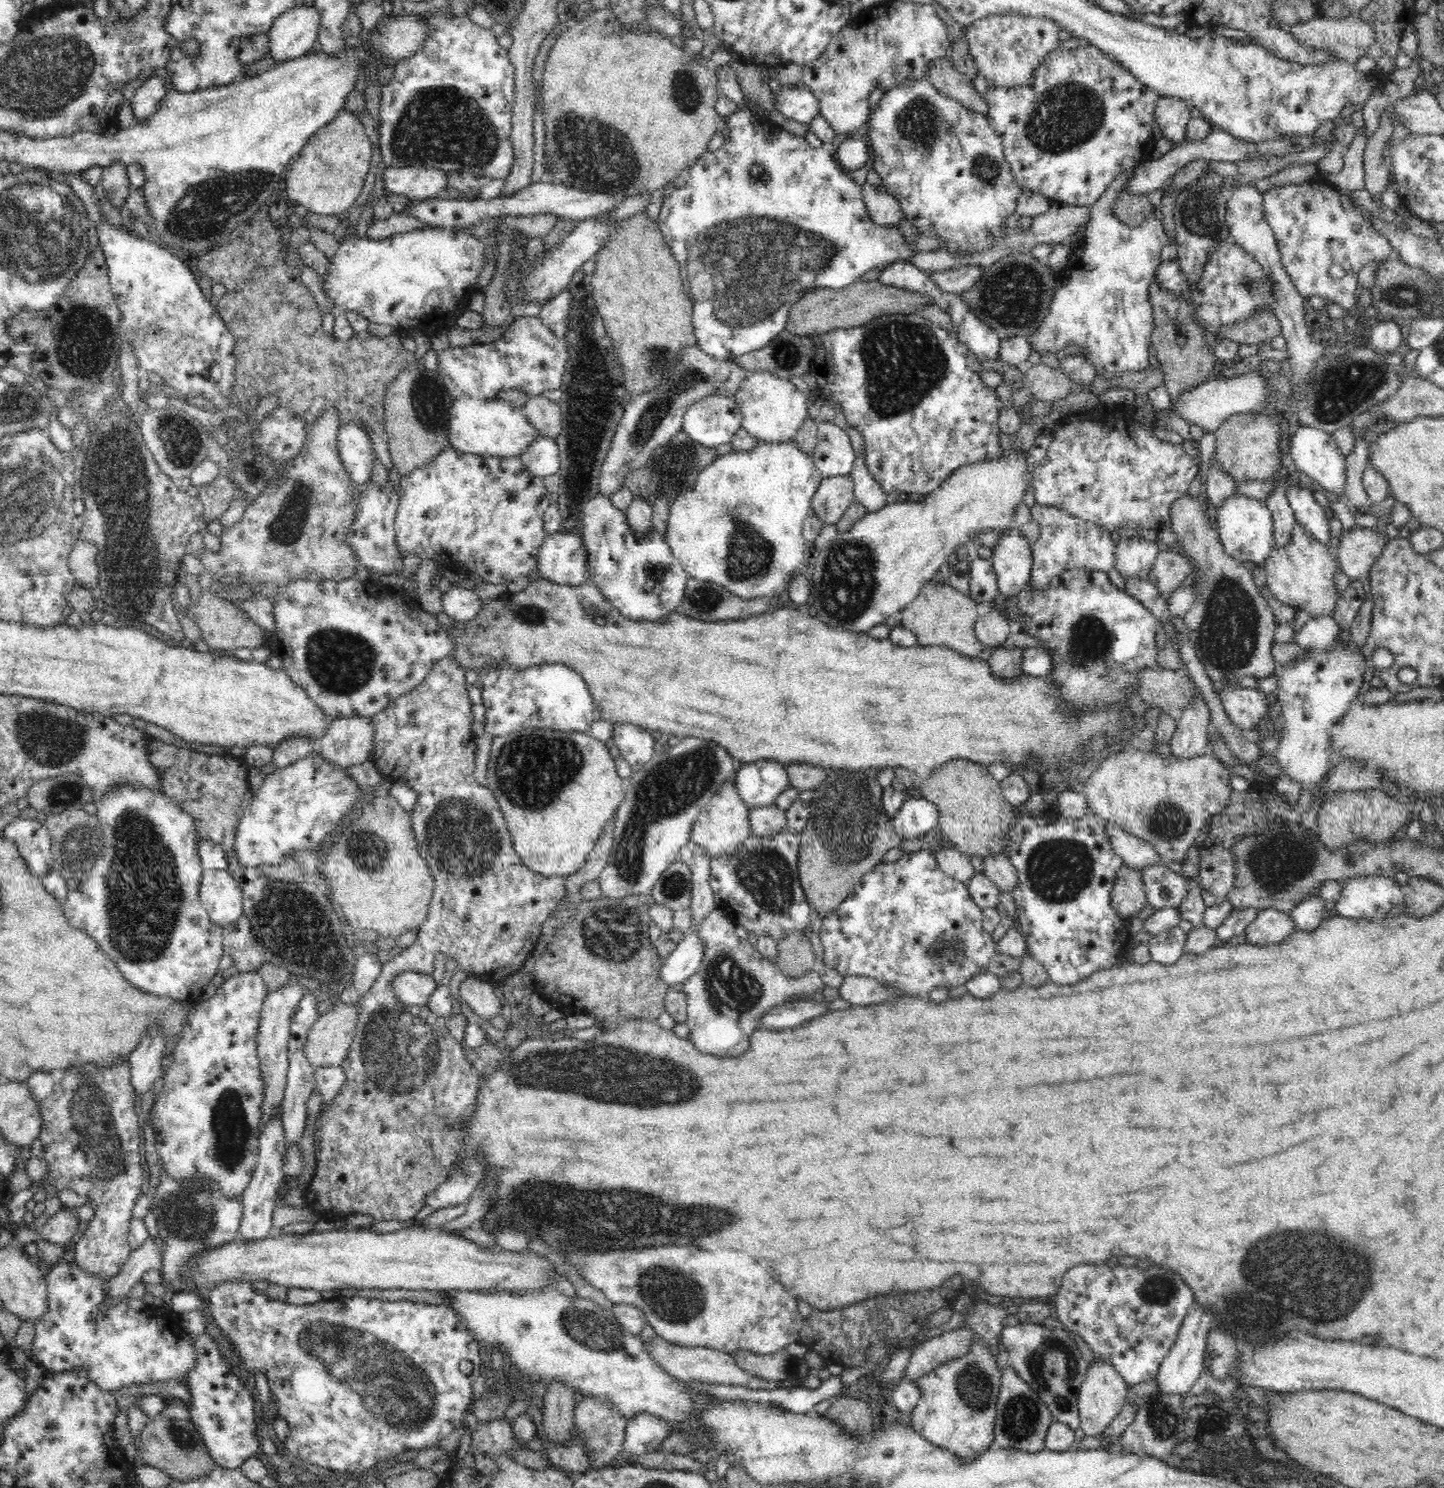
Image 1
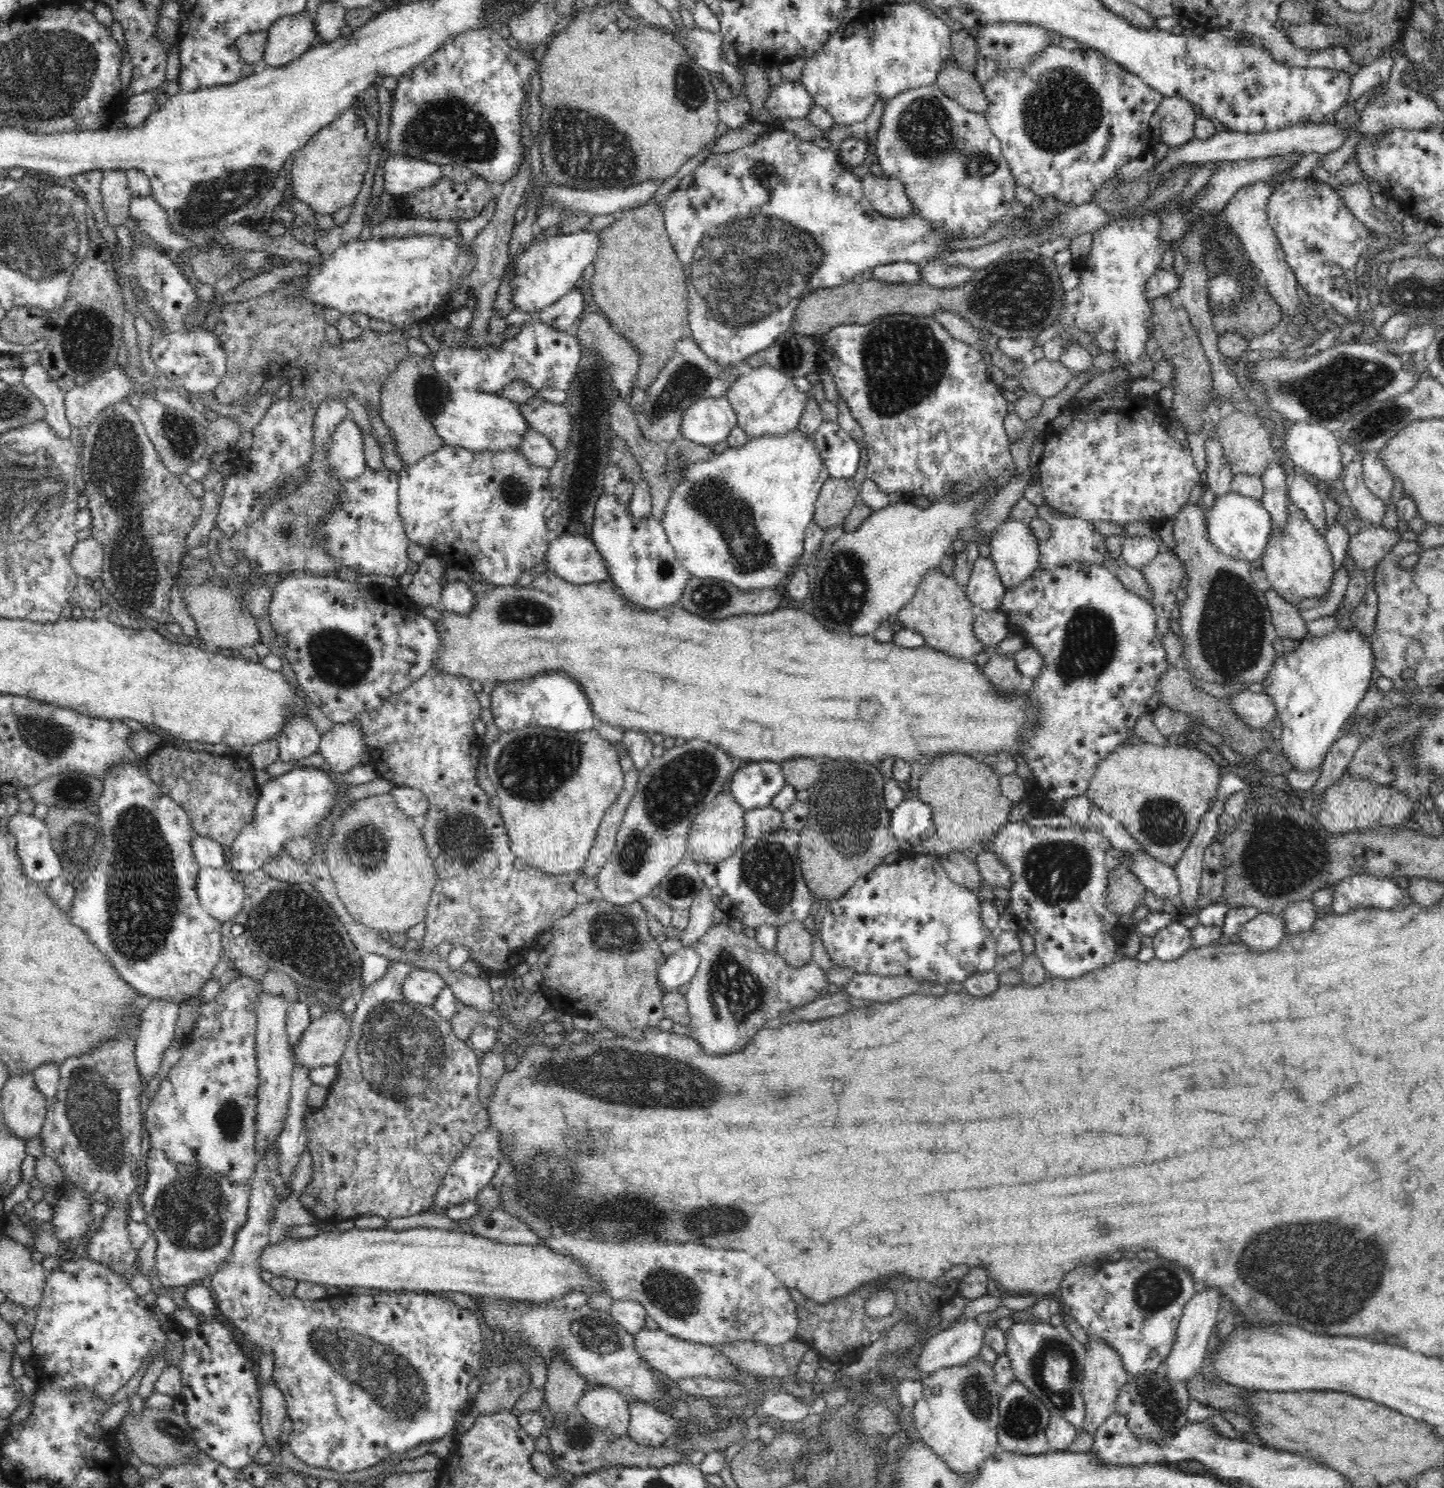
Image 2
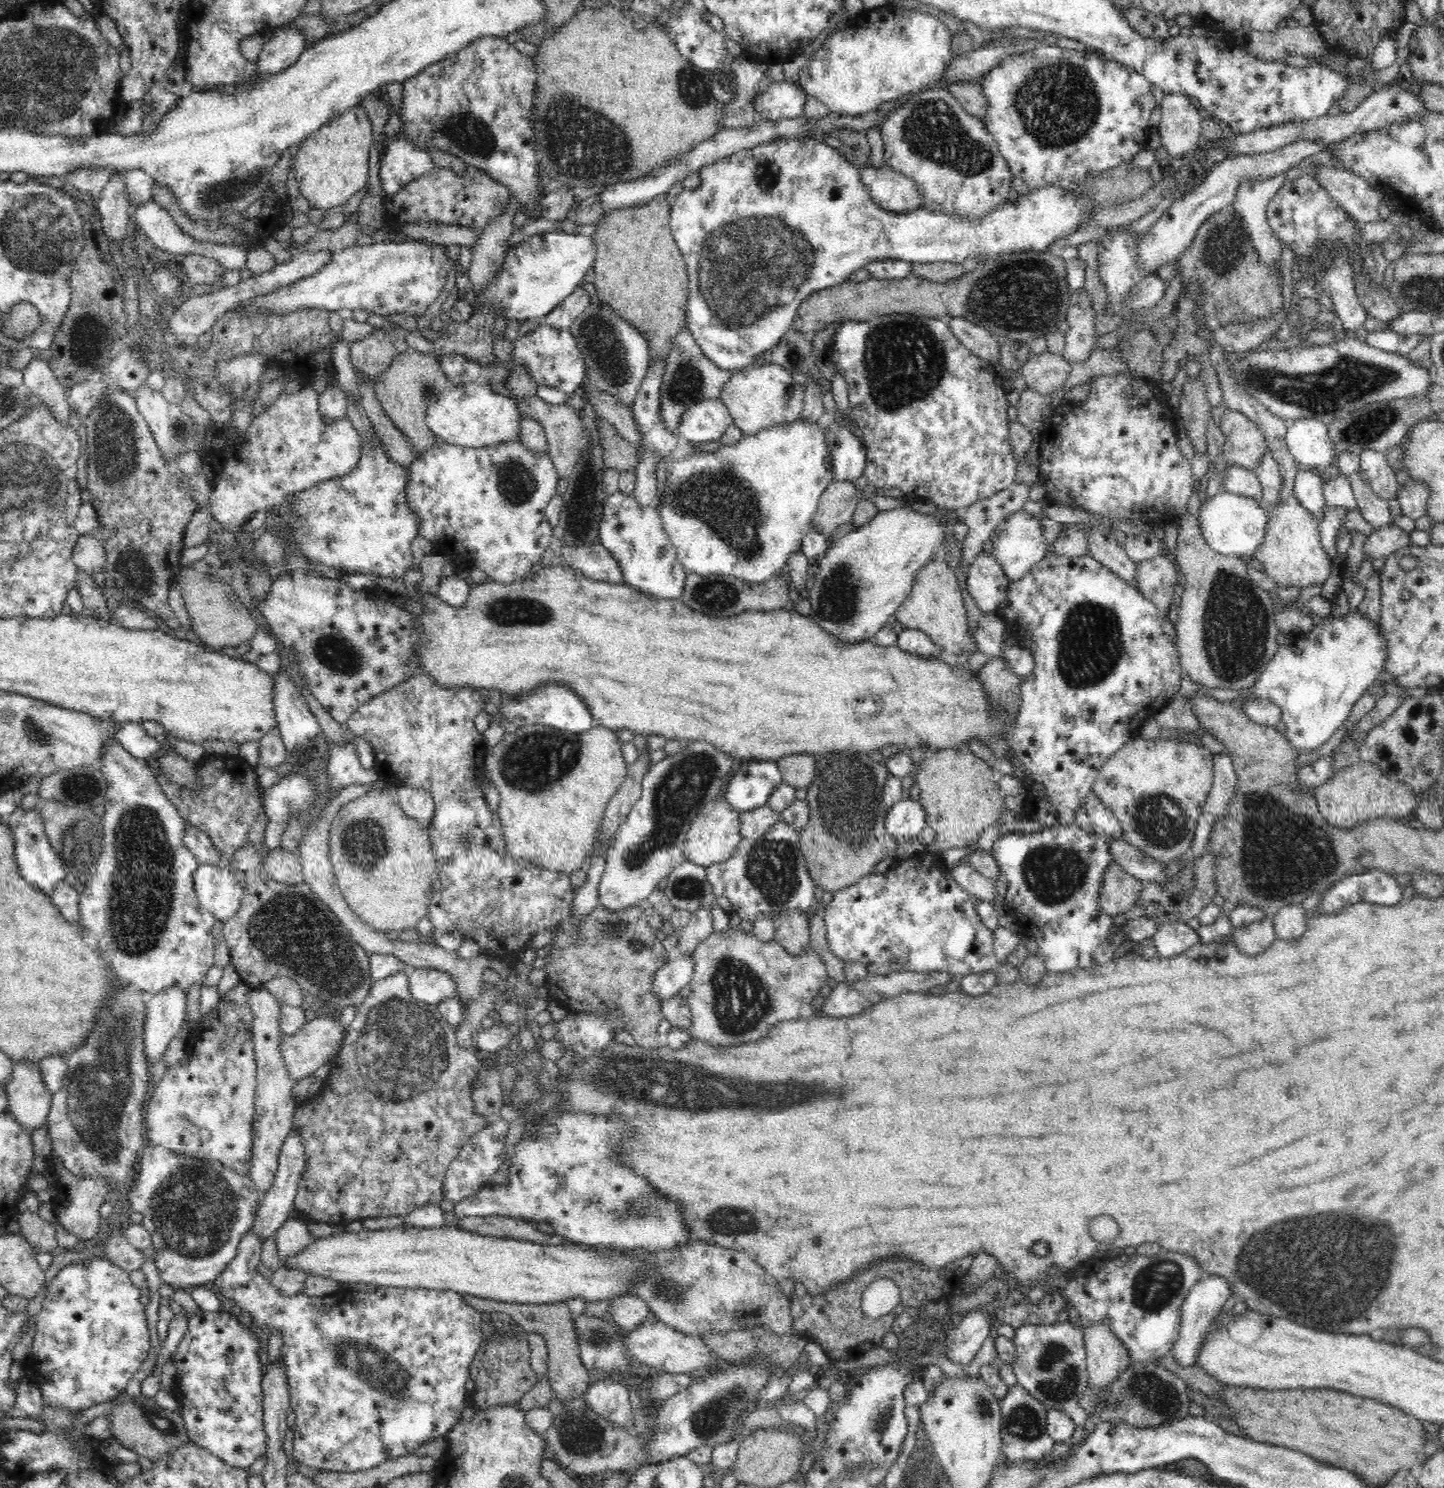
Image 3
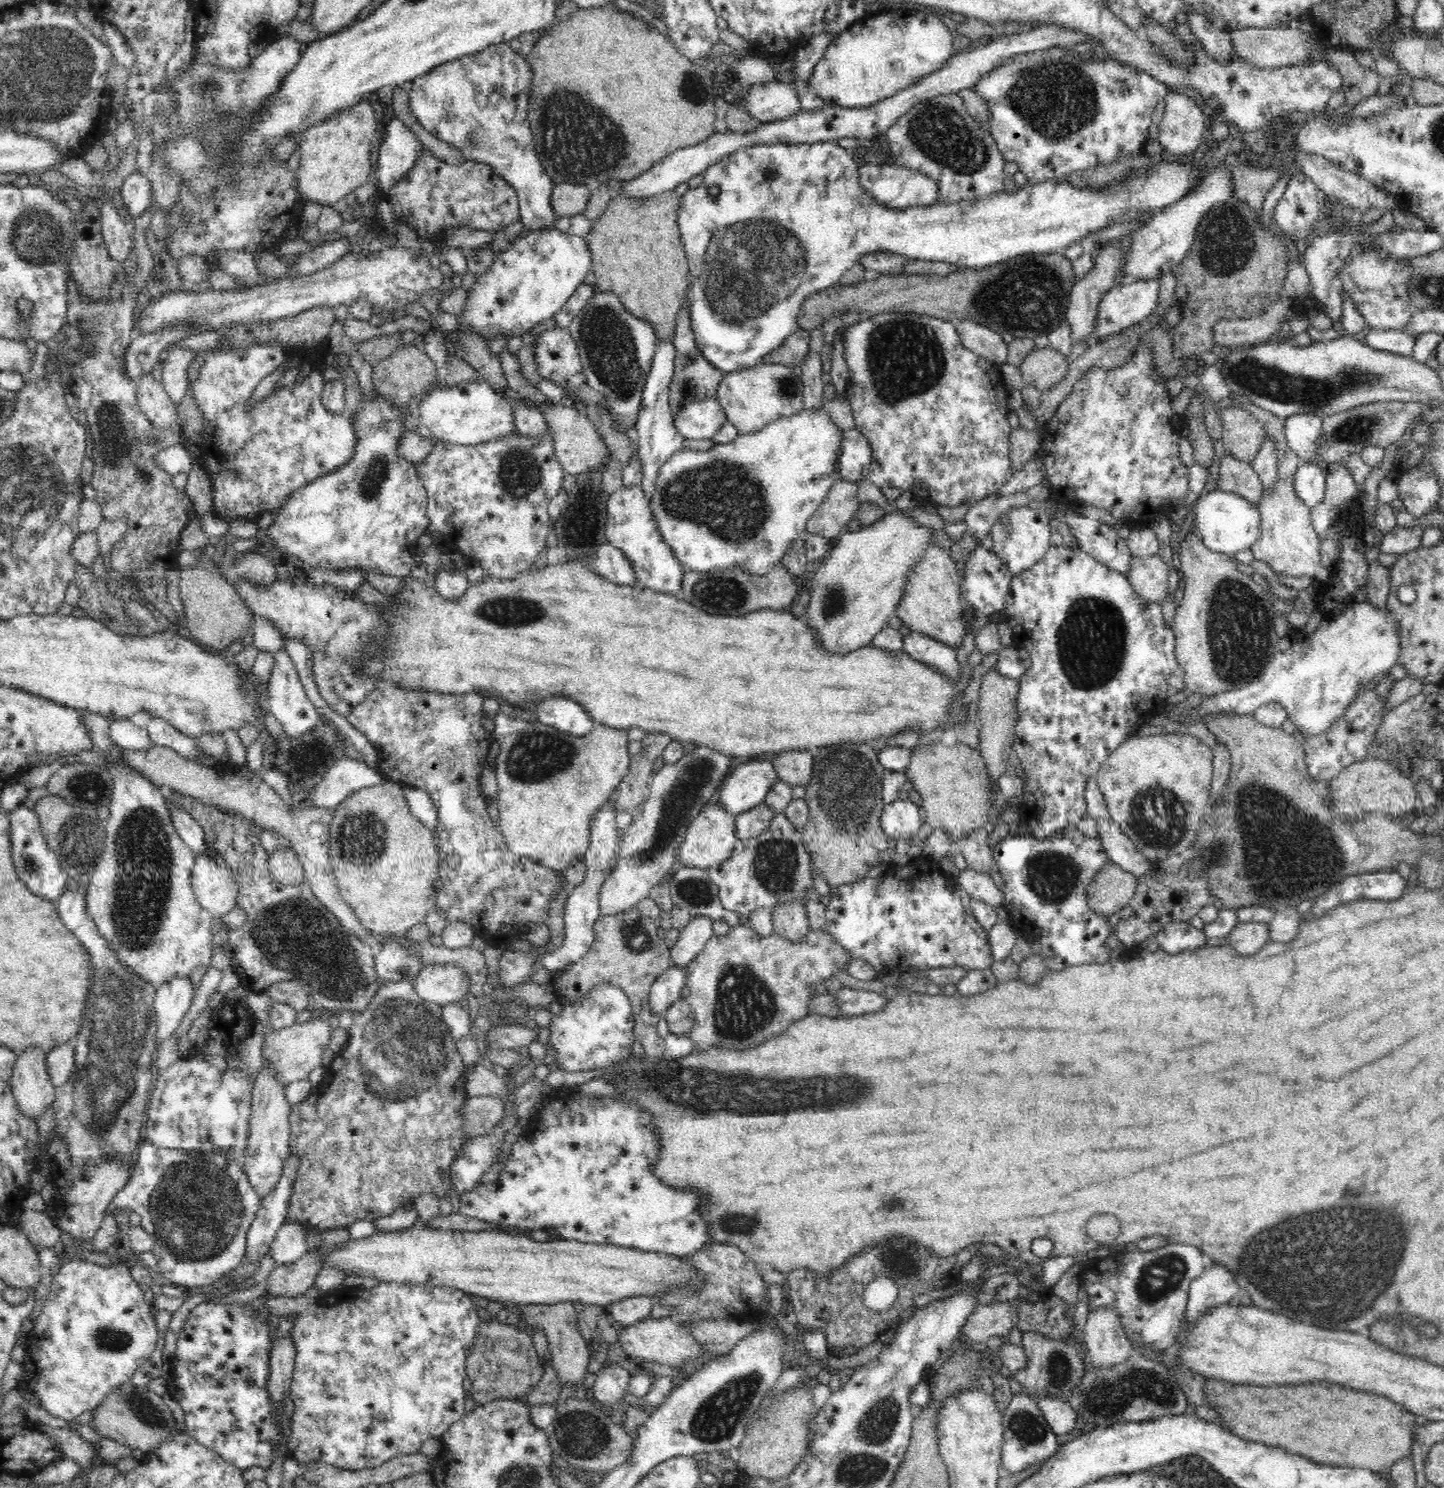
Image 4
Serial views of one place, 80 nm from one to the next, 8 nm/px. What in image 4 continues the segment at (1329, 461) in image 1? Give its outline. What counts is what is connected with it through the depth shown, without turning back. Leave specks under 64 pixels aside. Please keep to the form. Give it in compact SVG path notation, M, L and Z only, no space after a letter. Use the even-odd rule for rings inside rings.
M1295 414L1285 420L1285 437L1289 448L1301 463L1316 463L1318 438L1322 434L1323 418L1317 414Z

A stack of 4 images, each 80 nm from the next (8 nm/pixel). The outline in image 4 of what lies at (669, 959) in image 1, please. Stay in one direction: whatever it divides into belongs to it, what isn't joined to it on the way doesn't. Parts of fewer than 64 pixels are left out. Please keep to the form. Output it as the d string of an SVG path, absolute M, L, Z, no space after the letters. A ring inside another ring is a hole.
M672 964L661 972L649 990L650 1008L658 1018L665 1016L665 1010L680 999L680 990L686 986L686 967Z

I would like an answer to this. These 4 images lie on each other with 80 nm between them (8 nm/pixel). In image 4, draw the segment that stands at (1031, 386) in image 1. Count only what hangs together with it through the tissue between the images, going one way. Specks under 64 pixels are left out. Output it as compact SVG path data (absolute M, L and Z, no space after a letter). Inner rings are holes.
M1050 346L1043 349L1035 348L1021 362L1024 384L1034 386L1040 392L1046 392L1065 378L1070 361L1068 353L1062 354Z

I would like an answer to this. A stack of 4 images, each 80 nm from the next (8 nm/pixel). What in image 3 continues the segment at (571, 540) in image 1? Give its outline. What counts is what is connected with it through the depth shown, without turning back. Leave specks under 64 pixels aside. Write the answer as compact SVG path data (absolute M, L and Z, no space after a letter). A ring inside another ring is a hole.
M562 542L560 548L562 566L571 568L584 578L609 583L622 583L623 574L620 565L601 544L580 545Z

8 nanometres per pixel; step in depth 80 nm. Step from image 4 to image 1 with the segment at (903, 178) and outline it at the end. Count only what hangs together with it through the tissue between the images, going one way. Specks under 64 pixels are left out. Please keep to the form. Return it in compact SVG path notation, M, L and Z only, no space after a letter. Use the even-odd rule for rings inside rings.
M866 183L862 188L864 205L874 224L891 226L904 219L900 203L892 197L892 193L884 185L874 187Z

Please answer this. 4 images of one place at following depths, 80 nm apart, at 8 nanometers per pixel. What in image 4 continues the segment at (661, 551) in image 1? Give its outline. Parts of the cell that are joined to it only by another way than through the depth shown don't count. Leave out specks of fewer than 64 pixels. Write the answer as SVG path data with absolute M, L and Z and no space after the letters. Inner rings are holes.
M640 484L634 488L622 485L617 491L609 494L605 537L608 544L619 548L632 563L632 570L640 586L664 594L678 595L685 572L672 547L664 542L649 502Z

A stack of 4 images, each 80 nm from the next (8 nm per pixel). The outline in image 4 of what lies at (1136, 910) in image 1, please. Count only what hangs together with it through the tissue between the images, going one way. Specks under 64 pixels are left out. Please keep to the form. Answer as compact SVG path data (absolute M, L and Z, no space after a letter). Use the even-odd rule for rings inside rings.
M1107 862L1087 888L1088 905L1094 913L1107 916L1128 906L1138 886L1138 877L1121 866Z

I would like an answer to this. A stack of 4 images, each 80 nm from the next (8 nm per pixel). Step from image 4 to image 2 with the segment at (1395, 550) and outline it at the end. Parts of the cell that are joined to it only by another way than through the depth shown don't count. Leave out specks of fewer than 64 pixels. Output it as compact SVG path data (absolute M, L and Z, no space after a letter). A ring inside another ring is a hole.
M1363 525L1356 535L1350 535L1346 557L1354 560L1356 571L1368 570L1401 540L1398 533L1400 528L1386 530L1381 525Z

